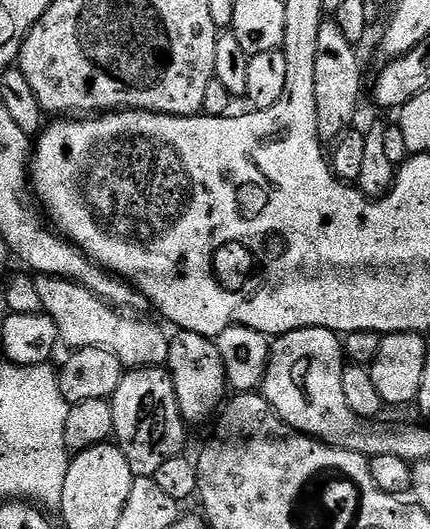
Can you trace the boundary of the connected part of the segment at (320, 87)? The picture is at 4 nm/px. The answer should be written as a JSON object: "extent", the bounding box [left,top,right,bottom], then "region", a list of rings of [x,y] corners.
{"extent":[314,21,364,145],"region":[[[326,21],[318,33],[318,53],[314,56],[314,105],[318,105],[318,137],[321,144],[332,145],[345,131],[353,126],[356,110],[360,107],[360,90],[364,87],[364,75],[360,72],[360,59],[356,56],[357,48],[346,37],[334,21]]]}

